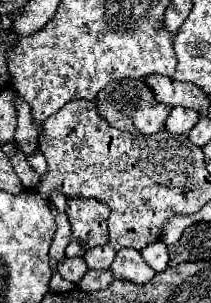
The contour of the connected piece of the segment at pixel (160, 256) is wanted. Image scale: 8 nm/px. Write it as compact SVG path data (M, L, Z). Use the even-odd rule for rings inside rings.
M154 242L154 244L148 244L144 250L142 250L142 256L144 260L154 268L154 270L166 270L168 266L168 248L162 244L162 242Z

